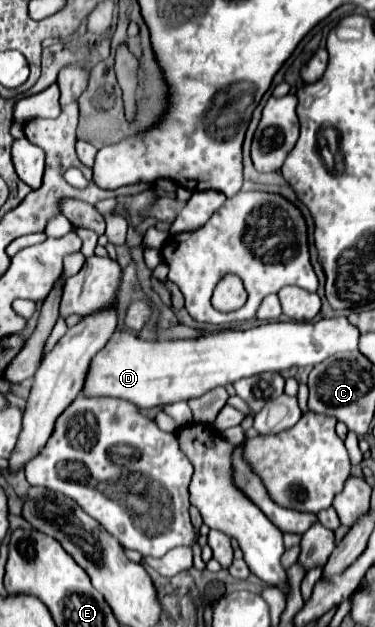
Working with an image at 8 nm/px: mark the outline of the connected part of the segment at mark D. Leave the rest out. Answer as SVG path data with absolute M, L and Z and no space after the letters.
M331 317L319 321L275 321L259 325L247 331L221 331L211 333L201 339L177 339L177 341L145 341L131 333L115 333L107 347L99 351L93 359L91 371L85 381L87 397L115 397L131 401L137 407L157 407L177 401L187 401L191 397L201 397L213 387L225 387L241 377L253 377L265 371L283 373L291 367L315 367L317 363L341 353L359 349L359 329L349 325L345 317Z

